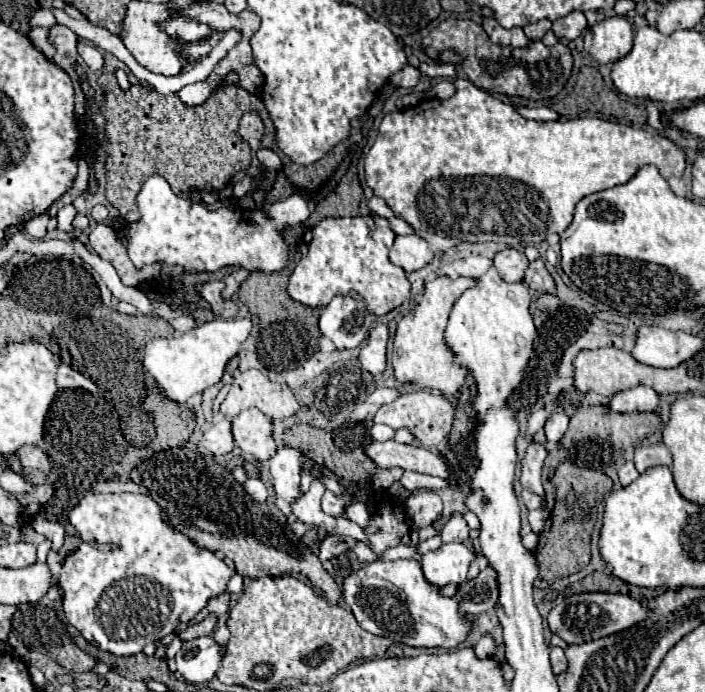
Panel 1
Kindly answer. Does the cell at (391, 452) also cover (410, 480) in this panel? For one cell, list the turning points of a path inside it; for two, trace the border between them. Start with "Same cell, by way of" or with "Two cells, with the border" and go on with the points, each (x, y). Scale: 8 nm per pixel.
Two cells, with the border (405, 470), (441, 477), (448, 480), (452, 486)

